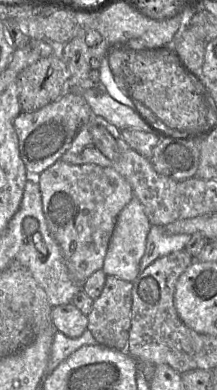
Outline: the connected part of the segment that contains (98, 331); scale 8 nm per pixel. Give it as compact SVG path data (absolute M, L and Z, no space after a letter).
M106 276L100 296L93 300L87 316L89 330L97 345L125 351L131 327L132 282Z

